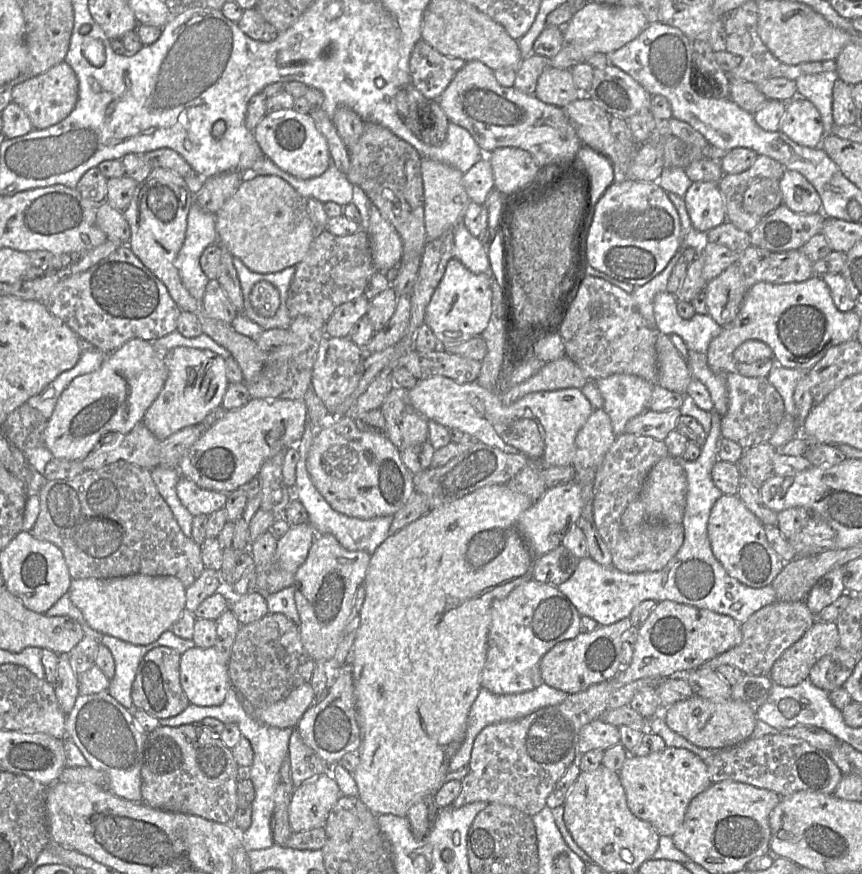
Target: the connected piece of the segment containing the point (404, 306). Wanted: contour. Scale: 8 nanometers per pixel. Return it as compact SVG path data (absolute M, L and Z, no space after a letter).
M399 295L397 307L388 324L381 331L375 332L365 347L366 354L382 351L395 346L405 335L411 314L411 296Z

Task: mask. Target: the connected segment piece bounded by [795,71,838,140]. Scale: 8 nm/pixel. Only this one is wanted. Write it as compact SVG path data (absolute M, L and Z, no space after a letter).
M828 71L816 74L799 76L795 82L797 85L797 97L803 97L812 102L818 109L824 128L823 140L832 134L833 113L832 93L835 81L838 79L836 71Z

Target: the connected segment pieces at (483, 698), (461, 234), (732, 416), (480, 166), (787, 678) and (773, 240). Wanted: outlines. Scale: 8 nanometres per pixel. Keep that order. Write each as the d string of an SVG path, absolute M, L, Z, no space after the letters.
M544 683L531 691L502 695L493 694L481 687L468 713L467 731L464 742L449 764L450 772L457 771L469 764L475 738L486 726L503 721L521 719L541 708L561 704L568 696L567 693Z
M462 221L454 228L454 257L473 273L491 271L488 253L483 242L473 236Z
M735 371L727 372L725 376L729 401L728 410L726 414L721 417L720 422L722 438L736 442L744 449L748 449L760 443L768 442L785 415L783 398L765 377L746 377L736 373Z
M487 157L478 161L462 177L462 185L471 202L484 205L489 192L495 187L494 174Z
M816 620L797 640L788 647L774 662L768 676L775 684L792 687L808 678L811 667L827 652L839 646L839 634L836 622L821 622Z
M780 205L749 233L750 244L771 252L801 250L813 236L822 233L825 218L822 212L799 214Z

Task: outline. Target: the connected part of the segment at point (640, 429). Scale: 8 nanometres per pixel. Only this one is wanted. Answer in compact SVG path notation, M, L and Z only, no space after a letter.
M647 409L627 422L625 433L664 441L668 434L675 430L680 416L679 409L662 412Z

